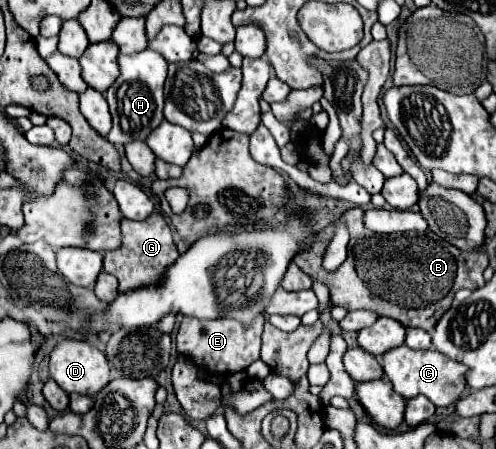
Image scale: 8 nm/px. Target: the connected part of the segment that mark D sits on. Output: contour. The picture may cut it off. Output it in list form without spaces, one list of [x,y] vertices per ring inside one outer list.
[[[65,339],[61,341],[49,361],[49,373],[51,379],[65,391],[65,393],[79,393],[93,397],[97,391],[101,391],[109,383],[109,363],[103,351],[99,351],[93,343],[83,339]]]

